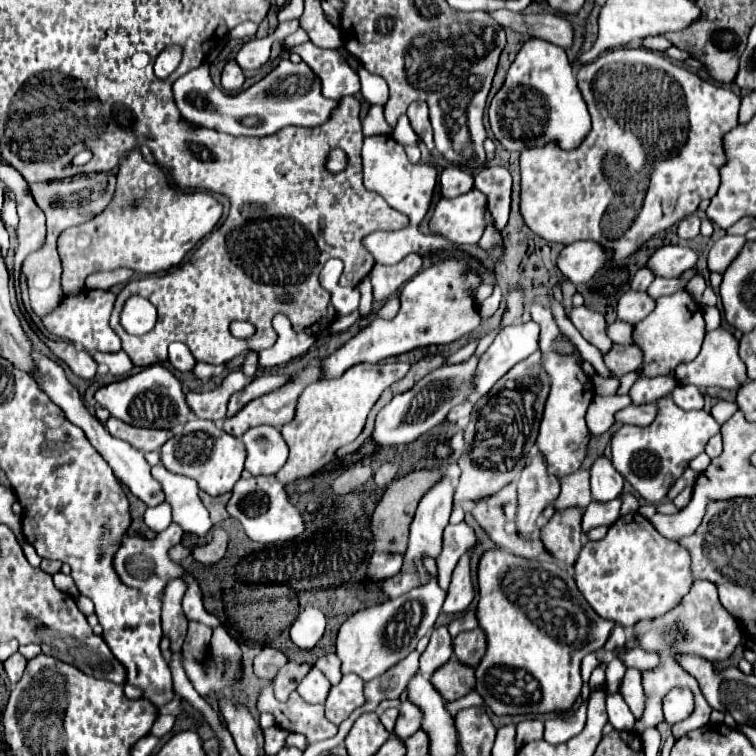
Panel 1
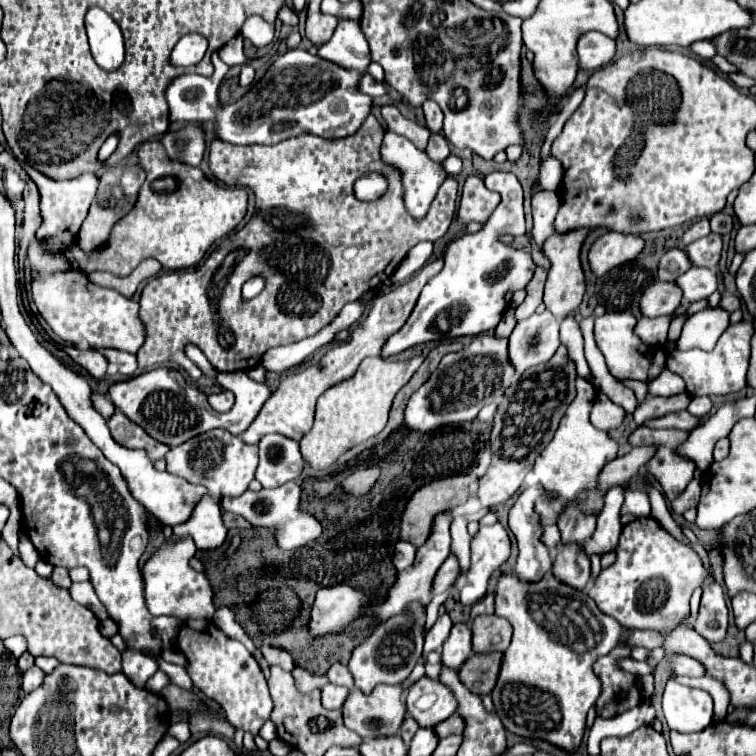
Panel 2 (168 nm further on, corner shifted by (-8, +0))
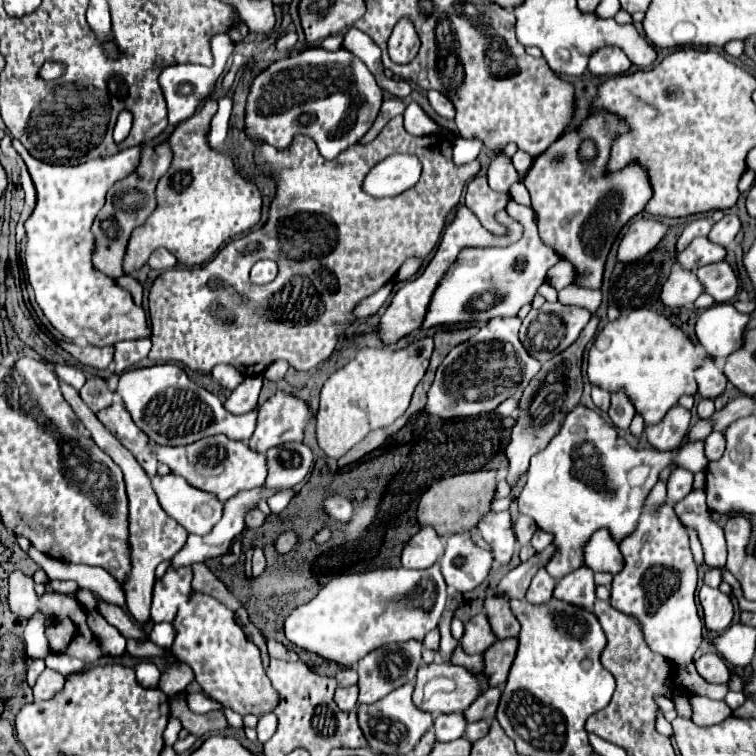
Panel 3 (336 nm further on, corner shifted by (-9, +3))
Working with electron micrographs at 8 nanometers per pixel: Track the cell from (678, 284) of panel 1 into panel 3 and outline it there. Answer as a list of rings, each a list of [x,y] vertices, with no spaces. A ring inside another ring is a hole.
[[[725,260],[701,266],[697,270],[697,278],[705,286],[705,292],[711,294],[717,302],[731,302],[739,288],[739,280]]]

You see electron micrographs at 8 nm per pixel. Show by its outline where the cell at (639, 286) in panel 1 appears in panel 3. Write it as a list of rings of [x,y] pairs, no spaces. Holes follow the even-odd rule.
[[[707,238],[693,240],[683,252],[677,254],[677,262],[681,262],[689,270],[697,270],[699,266],[705,266],[709,262],[719,262],[727,256],[727,250],[719,244],[713,244]]]

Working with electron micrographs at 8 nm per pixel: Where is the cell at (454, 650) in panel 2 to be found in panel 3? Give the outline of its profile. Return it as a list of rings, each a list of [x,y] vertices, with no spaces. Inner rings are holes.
[[[481,612],[481,614],[477,614],[475,618],[471,618],[465,624],[465,634],[461,638],[461,644],[463,644],[463,648],[465,648],[467,654],[481,654],[495,640],[497,640],[497,636],[493,636],[493,630],[489,628],[487,616]]]

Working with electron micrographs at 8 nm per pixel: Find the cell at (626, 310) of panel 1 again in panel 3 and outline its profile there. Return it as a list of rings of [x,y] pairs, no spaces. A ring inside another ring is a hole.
[[[673,270],[661,290],[661,300],[665,306],[677,308],[693,304],[705,292],[703,284],[691,270]]]

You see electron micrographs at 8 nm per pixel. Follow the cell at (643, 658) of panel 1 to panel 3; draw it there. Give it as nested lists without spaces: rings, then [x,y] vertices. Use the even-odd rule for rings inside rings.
[[[703,654],[695,660],[695,668],[707,682],[729,684],[731,680],[731,670],[719,654]]]

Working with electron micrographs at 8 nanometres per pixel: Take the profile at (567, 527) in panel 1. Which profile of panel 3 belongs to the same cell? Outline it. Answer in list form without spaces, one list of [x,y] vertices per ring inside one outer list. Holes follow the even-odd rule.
[[[583,566],[577,572],[561,578],[555,588],[555,598],[565,600],[567,604],[591,610],[593,602],[595,602],[593,572],[587,566]]]

